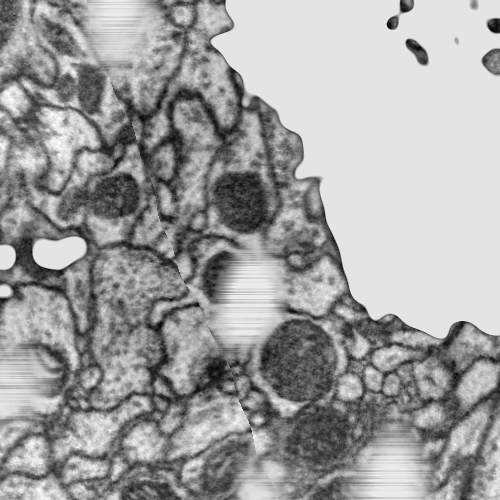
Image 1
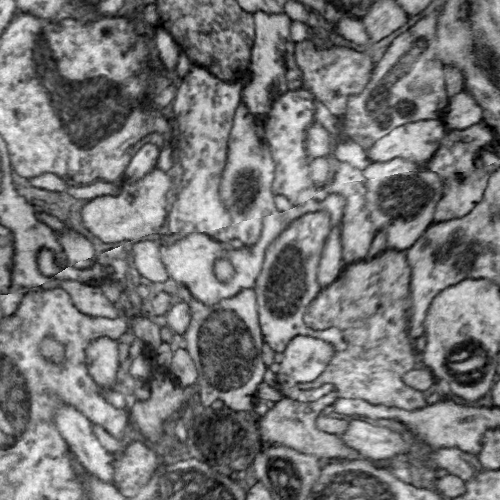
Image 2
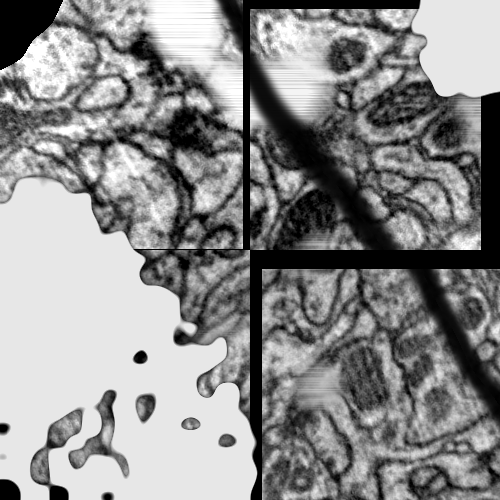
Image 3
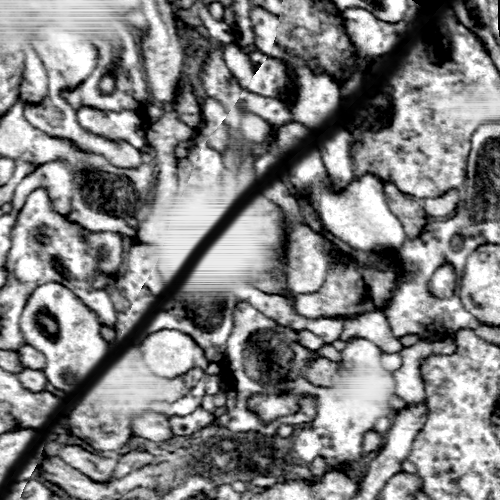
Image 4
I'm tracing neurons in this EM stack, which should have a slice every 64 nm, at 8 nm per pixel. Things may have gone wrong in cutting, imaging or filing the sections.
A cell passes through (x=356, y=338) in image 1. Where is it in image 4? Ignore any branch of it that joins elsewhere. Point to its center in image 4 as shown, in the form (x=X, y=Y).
(x=309, y=341)

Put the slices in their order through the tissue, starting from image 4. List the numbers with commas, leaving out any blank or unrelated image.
4, 3, 2, 1

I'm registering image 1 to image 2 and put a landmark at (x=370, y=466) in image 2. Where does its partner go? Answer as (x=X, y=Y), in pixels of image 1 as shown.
(x=136, y=478)

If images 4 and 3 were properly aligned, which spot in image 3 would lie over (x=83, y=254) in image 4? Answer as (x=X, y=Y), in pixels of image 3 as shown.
(x=426, y=359)

